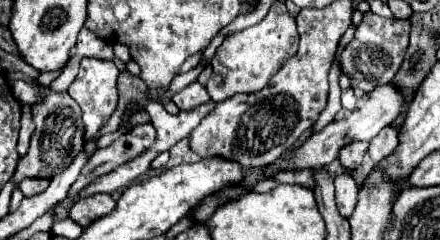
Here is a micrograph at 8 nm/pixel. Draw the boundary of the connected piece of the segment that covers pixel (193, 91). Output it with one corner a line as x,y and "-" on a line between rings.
194,82
194,84
186,86
184,90
180,90
180,92
172,98
172,102
174,102
180,110
194,110
196,106
206,104
208,100
210,100
210,96
208,96
206,88
204,88
200,82

